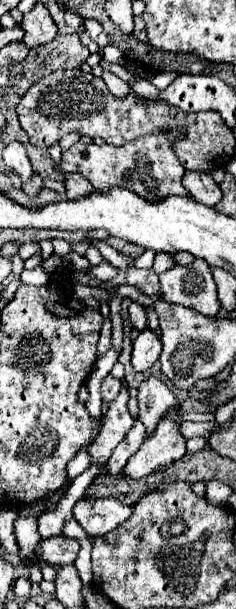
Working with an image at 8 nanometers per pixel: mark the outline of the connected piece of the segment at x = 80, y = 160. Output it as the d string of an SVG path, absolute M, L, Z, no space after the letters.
M150 134L136 138L134 142L128 142L126 146L110 146L110 144L80 144L76 142L70 150L62 152L62 160L56 164L56 168L62 174L68 172L80 172L90 180L90 184L96 190L106 190L110 186L122 186L146 200L162 200L164 196L178 194L188 196L188 192L182 186L182 174L184 168L178 162L176 154L172 152L168 134Z

